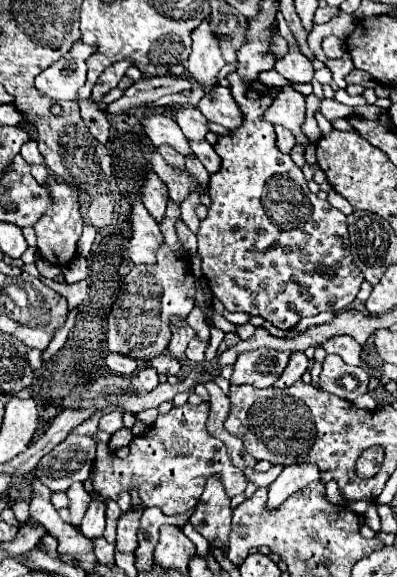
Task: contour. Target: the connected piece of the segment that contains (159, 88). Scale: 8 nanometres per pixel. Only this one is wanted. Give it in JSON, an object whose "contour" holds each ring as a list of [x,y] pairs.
{"contour":[[[162,76],[162,78],[148,78],[148,80],[142,78],[134,82],[128,90],[124,90],[124,94],[118,100],[110,102],[106,108],[106,114],[122,114],[130,108],[138,108],[150,102],[156,102],[158,98],[166,94],[184,92],[190,88],[192,88],[190,76]]]}

